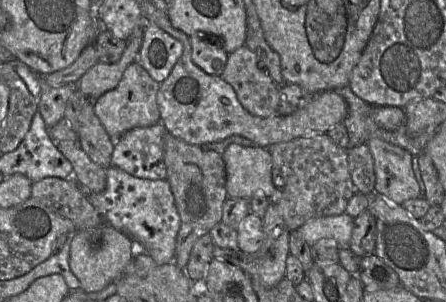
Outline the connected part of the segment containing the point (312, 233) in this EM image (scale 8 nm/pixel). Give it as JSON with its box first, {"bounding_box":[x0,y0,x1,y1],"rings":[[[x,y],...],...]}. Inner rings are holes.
{"bounding_box":[298,213,354,248],"rings":[[[346,213],[316,217],[304,223],[298,231],[309,246],[321,239],[329,238],[334,240],[339,248],[348,248],[354,221],[354,217]]]}

